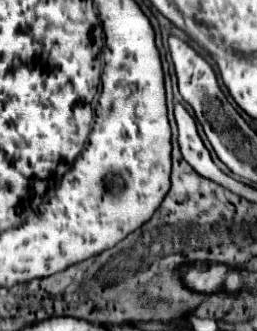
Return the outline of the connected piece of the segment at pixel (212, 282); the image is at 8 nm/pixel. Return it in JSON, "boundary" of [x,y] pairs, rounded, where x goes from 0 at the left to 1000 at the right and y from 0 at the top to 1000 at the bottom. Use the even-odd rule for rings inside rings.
{"boundary":[[[817,804],[802,816],[755,810],[724,816],[708,840],[724,840],[724,864],[755,864],[755,876],[802,876],[802,888],[825,888],[872,864],[887,822],[895,822],[887,804]]]}

